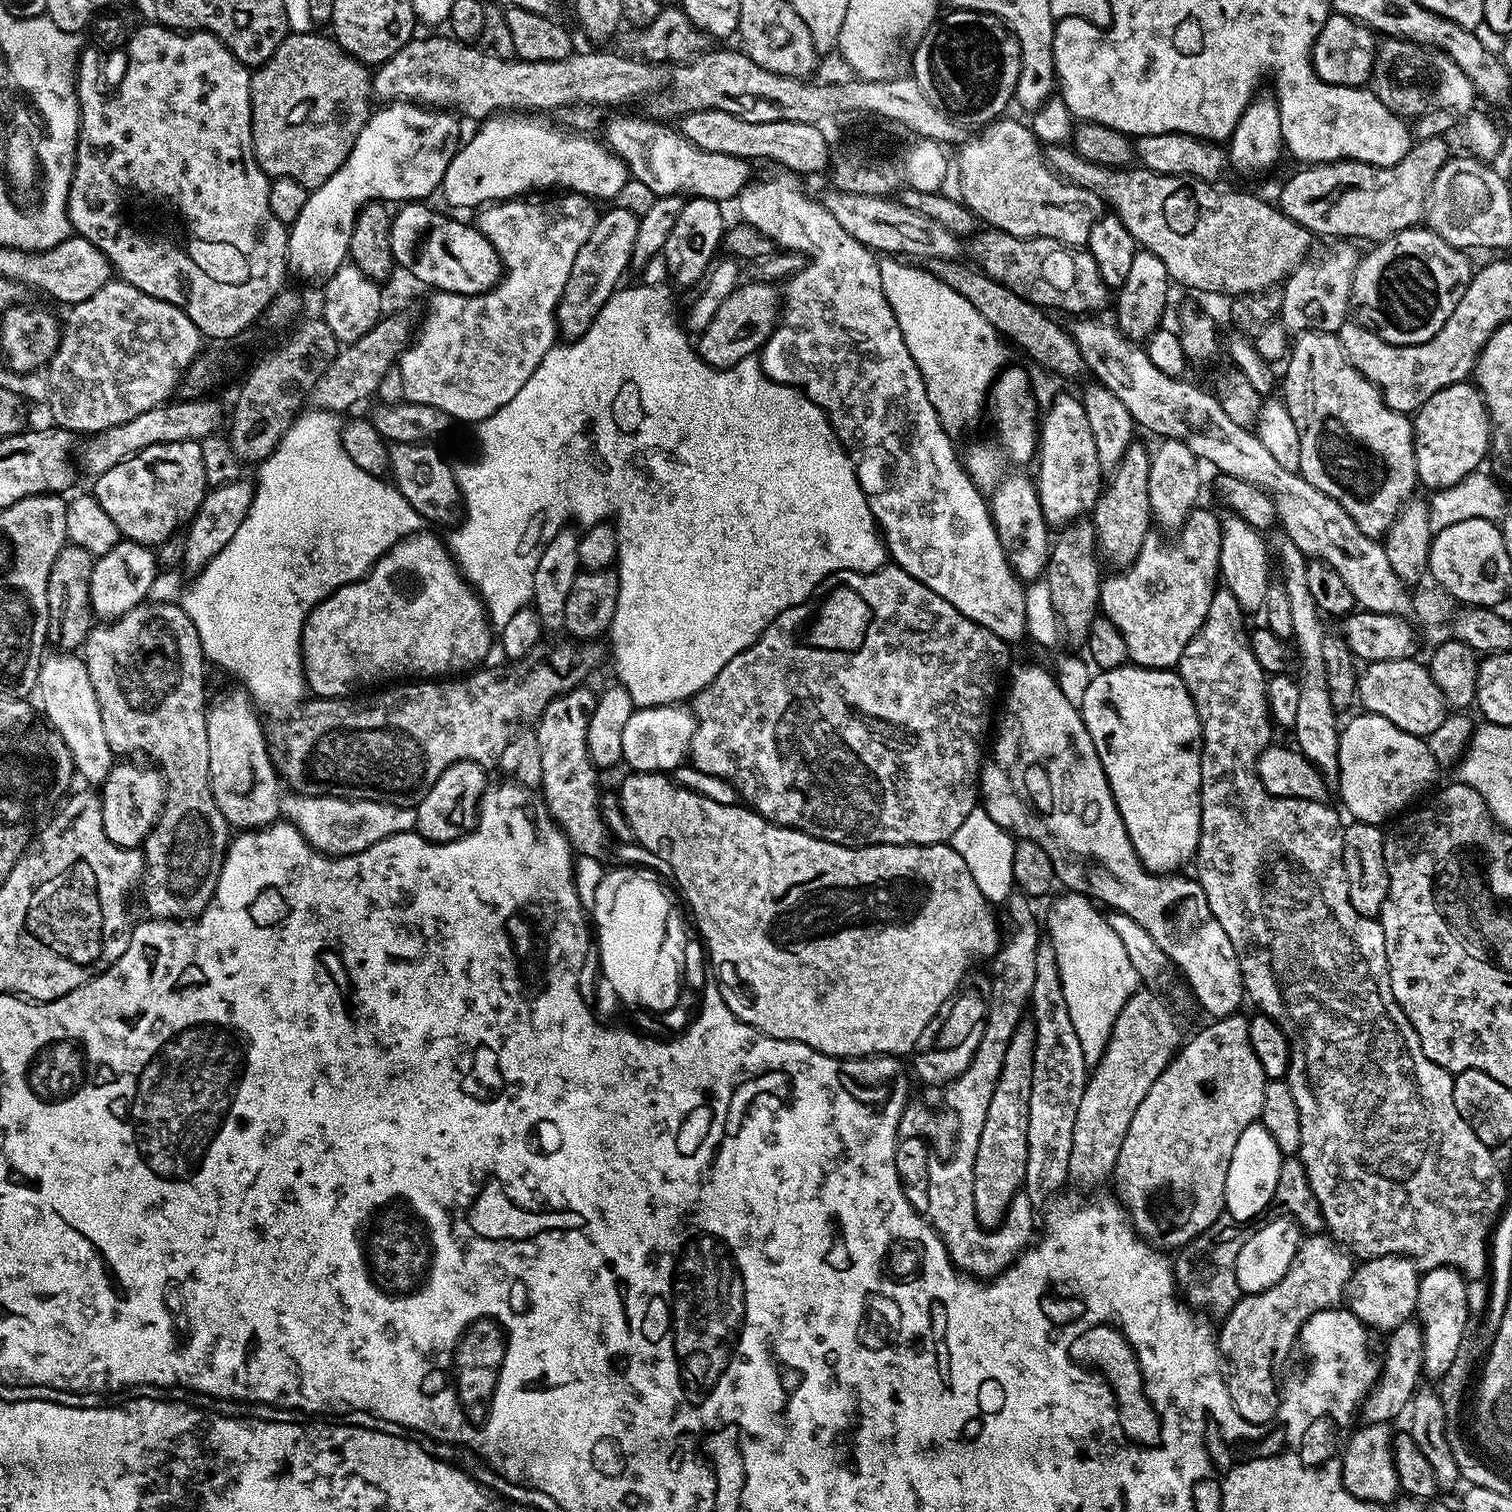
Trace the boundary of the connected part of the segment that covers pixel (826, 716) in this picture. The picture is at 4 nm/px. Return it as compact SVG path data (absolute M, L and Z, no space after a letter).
M885 566L879 568L877 572L854 572L847 577L851 584L868 584L864 588L864 594L868 596L868 600L872 602L872 622L868 626L866 632L866 646L862 650L862 656L868 658L866 664L870 666L870 678L866 684L834 684L832 680L824 680L820 678L820 666L802 666L804 658L812 656L812 652L804 650L804 636L796 634L796 626L800 622L800 626L804 626L806 632L806 624L810 626L806 636L812 636L812 628L814 628L814 614L812 612L813 605L805 602L794 606L790 610L786 610L782 614L778 614L778 618L774 618L774 622L770 622L770 626L764 631L763 636L760 637L756 643L752 644L746 650L742 650L742 654L738 654L734 658L730 658L730 662L726 662L726 666L722 666L722 670L718 670L718 678L714 678L714 682L707 684L701 692L697 692L694 699L691 701L690 707L696 714L696 729L694 730L694 738L692 739L692 750L690 753L691 767L702 770L706 774L714 774L718 778L728 780L737 790L739 799L743 801L747 807L751 808L753 812L757 812L760 816L765 816L766 819L772 821L773 824L780 824L783 828L796 828L799 832L805 832L811 836L816 836L819 840L826 842L834 842L835 844L844 844L847 848L863 848L865 844L943 844L951 841L954 830L958 830L958 826L962 826L962 822L966 822L966 818L971 812L978 807L978 789L980 786L980 769L986 759L986 740L984 744L984 735L988 732L988 723L993 723L994 712L992 716L992 703L996 700L996 691L1001 691L1002 680L1000 684L1000 671L1004 668L1004 663L1008 660L1009 645L1005 641L1000 640L990 630L986 630L982 625L974 623L970 618L966 618L954 606L950 606L950 602L946 602L946 598L942 598L938 594L934 594L934 590L930 590L922 582L918 582L910 574L906 574L906 570L897 568L895 566Z

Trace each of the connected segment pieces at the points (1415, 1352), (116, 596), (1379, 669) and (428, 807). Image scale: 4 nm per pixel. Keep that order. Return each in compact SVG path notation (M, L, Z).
M1413 1318L1402 1322L1402 1326L1387 1333L1388 1345L1382 1348L1382 1363L1380 1366L1380 1379L1368 1391L1362 1405L1362 1418L1364 1424L1386 1424L1395 1421L1395 1416L1403 1417L1406 1409L1412 1403L1412 1396L1422 1384L1424 1370L1424 1327L1420 1321Z
M121 539L109 552L95 557L90 574L92 611L101 621L117 620L134 606L149 599L148 591L158 578L156 553L149 545Z
M1413 658L1368 664L1365 667L1365 672L1363 669L1358 676L1358 700L1359 703L1364 703L1363 711L1365 713L1381 716L1390 722L1394 722L1394 726L1398 726L1398 730L1406 730L1415 736L1427 738L1434 734L1434 730L1437 730L1443 720L1449 716L1450 705L1444 701L1444 695L1438 686L1438 682L1434 682L1434 678L1428 673L1427 667L1421 661L1419 664L1418 661L1419 659Z
M459 760L457 764L451 764L438 778L438 782L434 782L434 786L430 786L430 790L424 793L415 805L415 831L433 844L459 840L464 833L472 831L476 826L480 800L486 787L484 772L485 765L476 764L472 760Z

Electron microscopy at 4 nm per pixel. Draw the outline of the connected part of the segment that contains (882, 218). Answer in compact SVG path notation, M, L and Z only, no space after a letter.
M828 188L820 196L823 207L834 215L838 224L856 241L873 251L894 252L908 256L920 256L922 260L942 257L943 260L959 259L964 246L952 231L936 222L934 218L906 207L899 200L889 197L854 194L840 189Z

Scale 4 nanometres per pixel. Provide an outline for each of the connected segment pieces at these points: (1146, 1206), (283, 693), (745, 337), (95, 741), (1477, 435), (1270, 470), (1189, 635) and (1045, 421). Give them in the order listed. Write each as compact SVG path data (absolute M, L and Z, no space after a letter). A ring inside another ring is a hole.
M1240 1015L1213 1019L1193 1040L1183 1041L1166 1070L1150 1086L1146 1098L1142 1098L1138 1110L1134 1110L1130 1130L1122 1138L1122 1150L1118 1150L1114 1173L1120 1191L1118 1199L1136 1233L1164 1250L1183 1248L1226 1212L1226 1172L1234 1146L1246 1126L1260 1119L1266 1077L1258 1054L1254 1054L1254 1046L1250 1046L1249 1017Z
M304 410L297 416L296 421L288 427L282 442L278 442L276 449L266 459L259 461L260 473L254 476L254 491L250 510L246 518L242 518L242 526L238 526L238 534L226 542L226 546L210 561L207 566L195 573L196 581L184 592L182 607L184 613L194 622L194 630L198 630L200 645L204 651L205 661L217 664L228 672L233 672L243 684L249 697L261 709L264 708L272 716L288 718L299 709L306 696L306 681L304 678L304 656L300 652L302 630L306 618L330 594L334 594L342 586L352 584L356 580L364 579L368 571L376 565L376 561L389 552L404 536L411 536L414 532L421 531L422 517L406 498L387 479L371 476L360 469L351 461L346 450L341 447L340 433L342 420L335 412L322 412L319 410Z
M756 280L741 283L730 294L730 298L726 298L726 302L718 306L718 314L714 314L714 318L710 318L710 326L699 333L694 347L700 358L712 368L734 366L746 357L759 353L776 328L781 311L782 292L775 283ZM768 300L772 300L772 308L768 308Z
M52 654L45 655L40 662L40 673L38 674L38 697L40 704L44 707L44 716L52 731L57 732L66 742L66 750L72 755L72 767L85 780L85 785L100 786L110 774L114 765L114 754L110 750L110 742L106 742L106 730L102 727L102 710L98 710L98 694L94 694L94 686L90 682L88 667L83 659L76 654Z
M1475 383L1451 384L1438 390L1438 394L1434 394L1434 398L1427 400L1416 411L1412 420L1412 445L1414 446L1417 481L1423 487L1425 484L1428 490L1454 486L1454 482L1466 478L1483 465L1480 463L1489 455L1491 442L1492 421L1488 418L1488 407L1484 396Z
M1092 316L1077 317L1073 319L1076 321L1072 324L1069 323L1069 332L1074 338L1075 344L1080 348L1080 353L1083 354L1084 365L1089 373L1092 372L1095 375L1093 377L1100 384L1106 386L1123 402L1126 410L1130 410L1130 414L1141 429L1149 428L1156 438L1181 440L1201 461L1209 460L1217 468L1217 473L1242 478L1242 482L1250 482L1261 488L1274 502L1277 521L1282 525L1282 531L1290 538L1290 542L1294 542L1294 546L1298 546L1298 550L1302 550L1304 556L1326 562L1334 570L1338 570L1338 574L1342 574L1342 582L1346 582L1346 586L1350 586L1350 594L1354 594L1357 605L1361 609L1370 612L1404 614L1409 608L1412 611L1411 619L1417 625L1425 624L1428 628L1436 628L1439 624L1444 623L1447 625L1455 617L1458 611L1458 602L1445 588L1424 582L1412 592L1414 593L1412 597L1408 597L1405 585L1400 583L1398 575L1394 574L1394 569L1390 566L1385 545L1379 539L1367 536L1354 522L1354 518L1350 518L1350 514L1346 514L1346 510L1342 510L1342 506L1338 502L1334 502L1334 498L1330 498L1326 494L1322 494L1322 490L1310 486L1310 482L1306 482L1306 478L1299 472L1291 472L1286 470L1286 466L1281 466L1272 457L1270 450L1266 450L1266 446L1262 446L1255 431L1237 426L1226 415L1226 410L1222 410L1222 406L1211 391L1203 392L1202 389L1187 384L1187 379L1176 379L1162 374L1162 371L1154 366L1145 349L1137 341L1123 336L1115 325L1104 324L1096 319L1098 318Z
M1203 506L1192 509L1186 522L1175 533L1176 541L1167 544L1162 537L1150 534L1142 542L1142 550L1117 576L1105 575L1100 581L1099 611L1118 626L1126 638L1128 659L1141 668L1175 669L1188 643L1206 622L1213 592L1218 588L1220 575L1220 521L1219 515L1207 512Z
M1057 394L1047 405L1038 426L1038 463L1035 468L1036 495L1040 498L1044 520L1053 529L1063 529L1087 517L1096 507L1102 491L1102 473L1094 434L1090 434L1090 422L1086 419L1086 410L1080 404L1079 395Z

